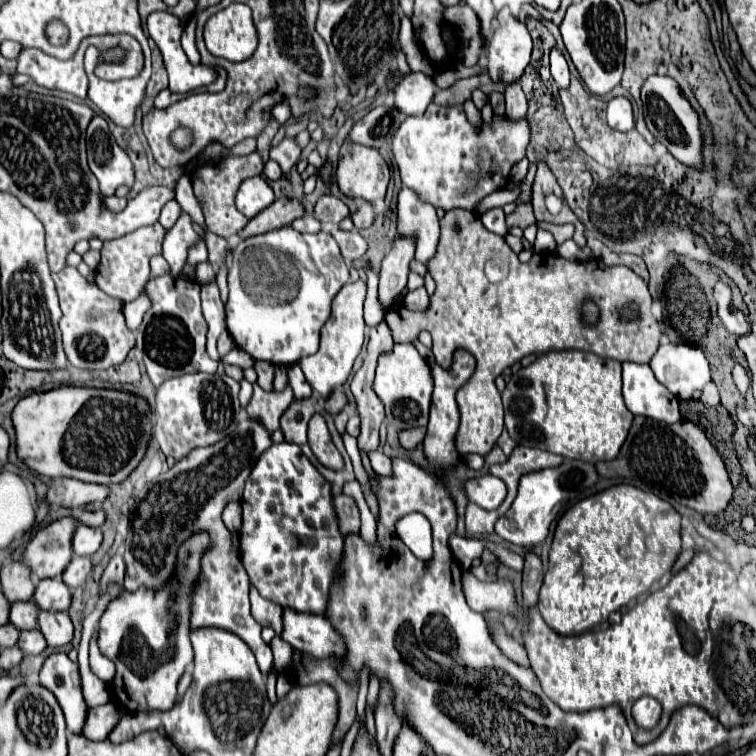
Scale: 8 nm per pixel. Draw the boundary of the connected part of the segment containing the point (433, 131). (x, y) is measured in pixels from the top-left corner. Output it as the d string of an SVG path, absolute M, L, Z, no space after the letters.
M430 104L428 110L422 116L408 116L402 126L394 134L394 160L400 170L402 184L418 194L422 202L432 204L434 208L442 208L444 212L462 208L474 212L480 200L484 200L488 194L506 188L510 182L510 170L514 164L518 164L526 156L526 146L530 142L530 124L528 118L510 120L508 116L492 116L492 122L482 122L480 128L472 126L466 118L466 112L460 104L456 106L438 106Z

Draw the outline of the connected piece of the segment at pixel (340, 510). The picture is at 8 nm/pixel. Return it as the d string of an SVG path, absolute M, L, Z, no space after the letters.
M346 494L334 496L334 508L336 508L336 516L340 520L340 532L356 534L360 530L360 512L358 512L354 500Z

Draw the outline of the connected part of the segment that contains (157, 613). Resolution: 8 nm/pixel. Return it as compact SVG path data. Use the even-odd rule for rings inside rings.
M192 534L178 548L176 572L164 588L138 588L136 592L122 592L106 608L100 620L98 646L100 652L116 664L112 692L124 692L122 702L130 712L138 710L170 710L176 702L176 684L194 652L190 644L190 608L192 592L200 582L200 560L208 552L208 534Z

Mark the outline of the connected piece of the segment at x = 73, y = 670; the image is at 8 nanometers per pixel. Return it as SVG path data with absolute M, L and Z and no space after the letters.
M66 652L50 654L40 670L40 684L52 690L54 696L58 698L66 716L68 730L72 734L82 734L88 704L82 696L80 674L78 674L76 662L72 662L66 656Z

